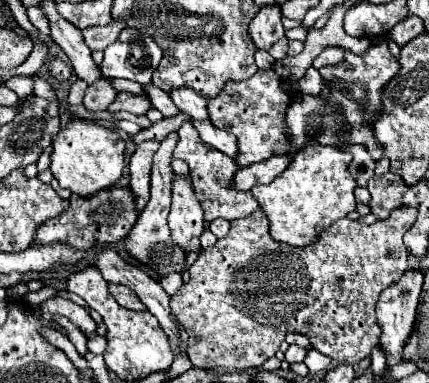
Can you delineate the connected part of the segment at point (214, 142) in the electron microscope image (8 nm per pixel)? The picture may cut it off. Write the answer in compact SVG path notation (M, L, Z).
M193 122L201 140L213 148L217 148L219 152L231 156L231 158L237 158L239 154L239 148L237 148L237 138L227 134L225 130L219 130L215 128L211 122Z

